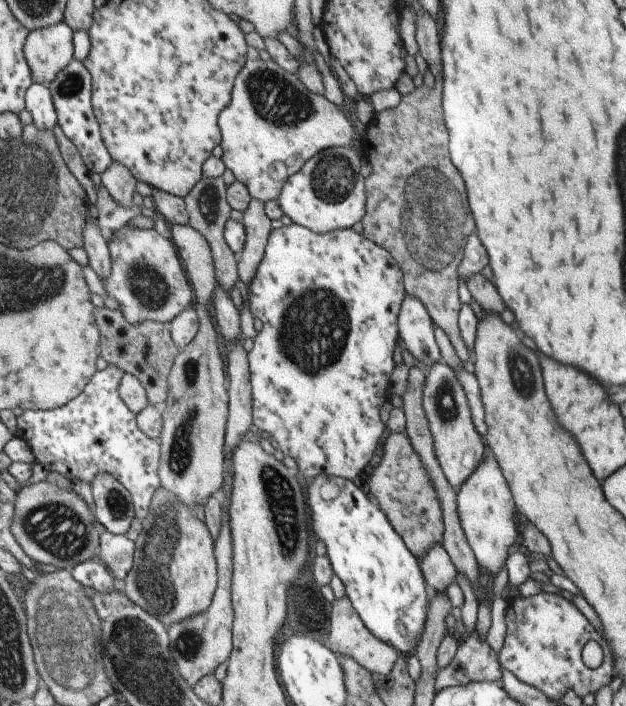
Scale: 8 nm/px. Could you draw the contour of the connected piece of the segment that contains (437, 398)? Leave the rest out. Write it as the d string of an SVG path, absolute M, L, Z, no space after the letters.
M435 362L425 372L422 388L422 407L425 413L429 432L433 440L433 454L445 476L445 480L453 489L469 478L485 457L486 449L482 437L473 427L470 410L467 406L467 396L452 370L444 362Z

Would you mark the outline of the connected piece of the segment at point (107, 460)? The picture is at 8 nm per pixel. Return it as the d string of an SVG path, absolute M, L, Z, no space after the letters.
M106 364L103 370L96 370L87 381L85 388L73 400L59 408L46 411L24 410L16 416L16 430L14 436L24 440L31 450L35 461L39 462L46 471L61 474L67 480L81 480L90 483L97 472L107 472L113 478L119 480L132 497L134 516L143 519L149 512L151 496L159 486L159 444L158 440L145 436L137 428L135 415L125 408L125 404L119 400L117 384L124 372L119 368Z

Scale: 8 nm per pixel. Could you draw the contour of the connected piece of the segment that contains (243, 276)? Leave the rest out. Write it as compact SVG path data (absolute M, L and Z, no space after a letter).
M252 198L247 210L242 212L245 244L237 255L237 278L249 286L255 268L263 256L265 243L271 232L270 220L263 212L263 202Z

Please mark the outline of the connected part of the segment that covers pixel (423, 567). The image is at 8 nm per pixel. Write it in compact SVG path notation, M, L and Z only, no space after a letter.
M442 544L431 546L423 554L419 568L429 591L443 592L447 585L456 580L456 570Z

